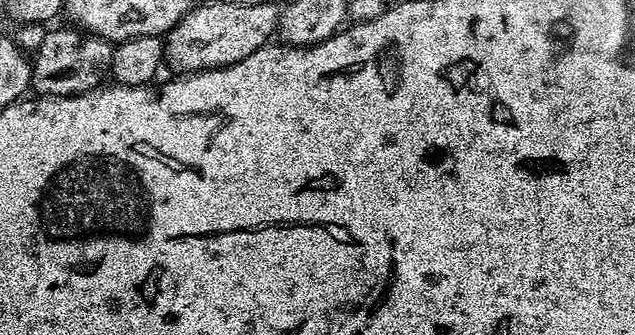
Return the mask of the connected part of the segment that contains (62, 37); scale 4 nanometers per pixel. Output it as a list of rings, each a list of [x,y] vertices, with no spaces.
[[[75,26],[48,30],[42,46],[31,57],[32,88],[42,96],[77,96],[101,87],[112,70],[113,45]]]

